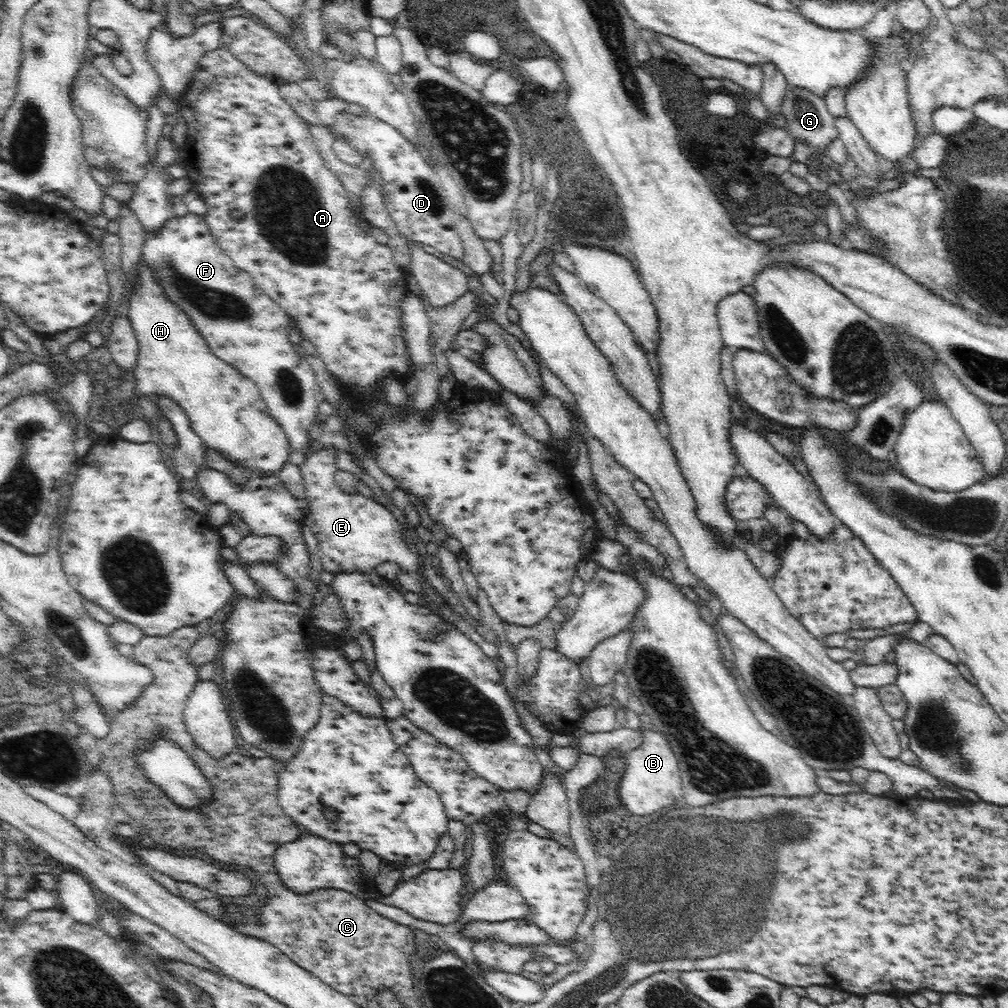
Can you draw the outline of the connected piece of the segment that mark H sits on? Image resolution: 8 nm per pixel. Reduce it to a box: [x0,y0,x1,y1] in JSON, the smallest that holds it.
[125,260,291,476]

